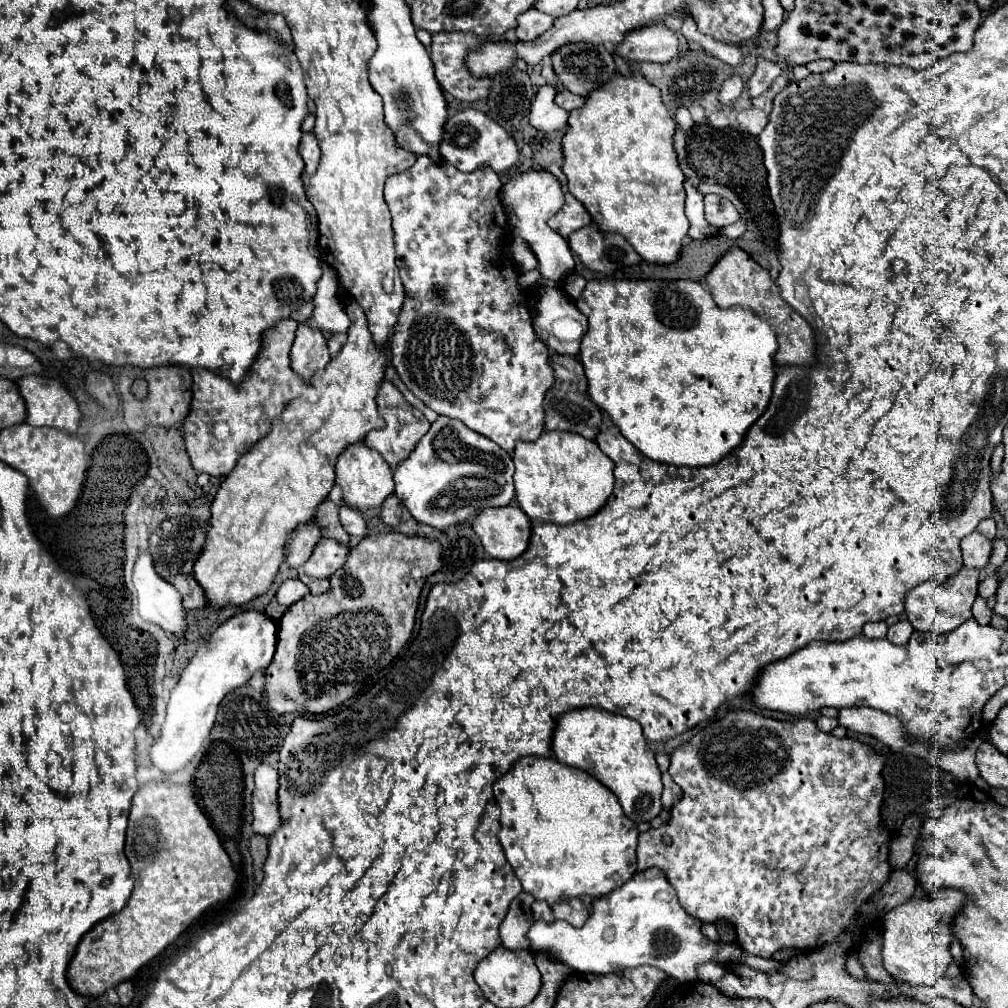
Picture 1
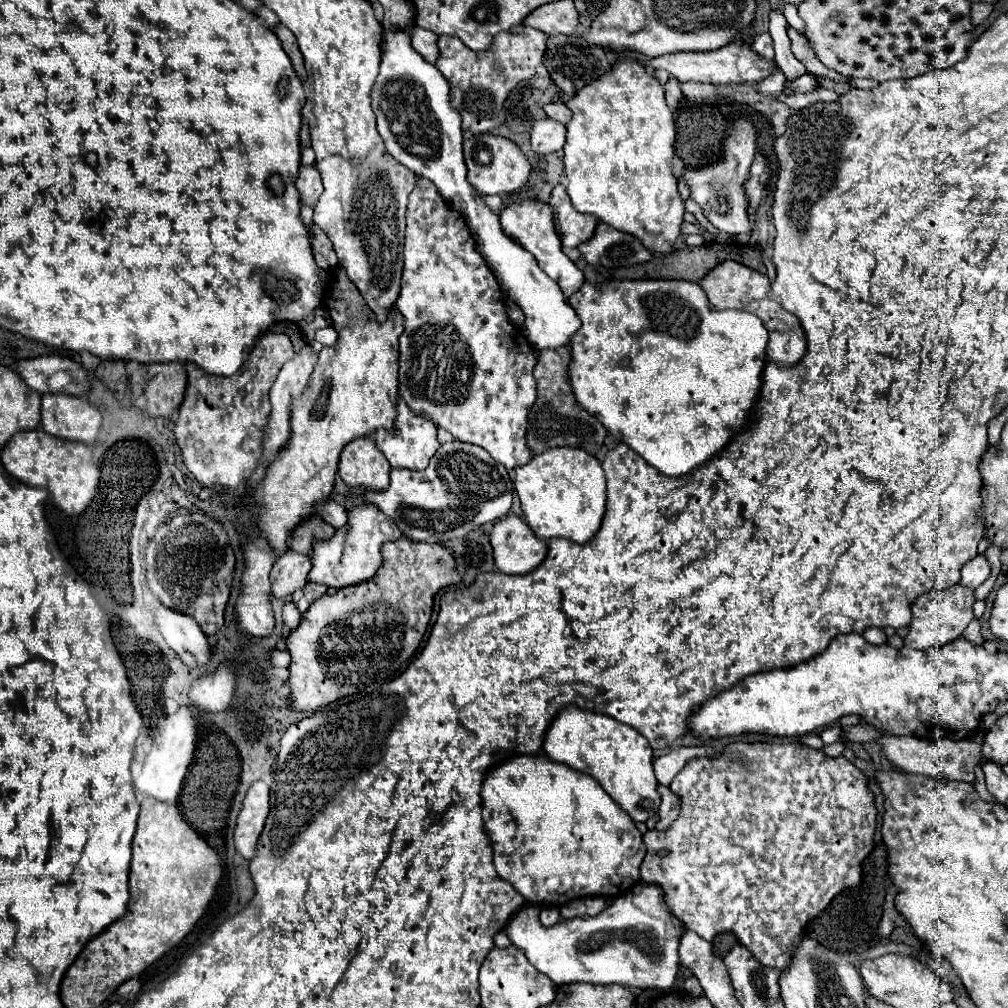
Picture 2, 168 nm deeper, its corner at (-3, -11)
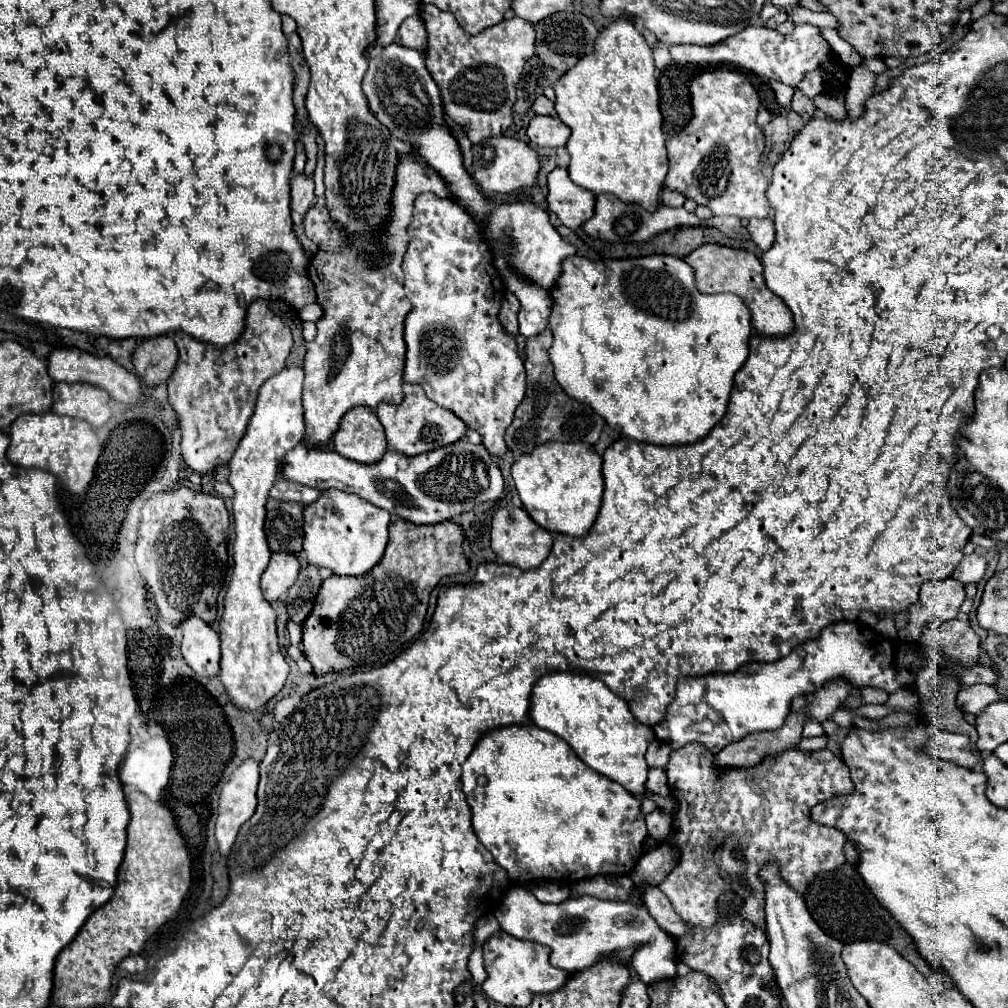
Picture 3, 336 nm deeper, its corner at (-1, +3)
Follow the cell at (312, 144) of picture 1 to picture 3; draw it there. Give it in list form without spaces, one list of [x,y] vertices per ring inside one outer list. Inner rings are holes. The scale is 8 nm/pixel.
[[[293,173],[291,177],[291,209],[305,215],[315,197],[315,183],[313,177],[307,173]]]

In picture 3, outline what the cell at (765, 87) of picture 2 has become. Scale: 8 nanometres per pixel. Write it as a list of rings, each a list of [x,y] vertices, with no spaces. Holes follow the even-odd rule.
[[[769,81],[769,85],[771,85],[771,89],[775,91],[775,97],[777,97],[777,101],[779,101],[781,105],[789,107],[789,103],[791,103],[791,97],[793,97],[793,87],[789,87],[789,85],[783,85],[781,81]]]

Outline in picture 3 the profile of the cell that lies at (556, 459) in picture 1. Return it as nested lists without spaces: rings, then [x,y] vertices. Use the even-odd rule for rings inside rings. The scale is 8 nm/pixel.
[[[549,441],[545,445],[539,445],[531,453],[521,455],[513,463],[511,475],[525,511],[537,525],[551,533],[567,533],[571,537],[581,537],[591,529],[595,513],[601,505],[601,465],[603,459],[597,455],[593,445]]]

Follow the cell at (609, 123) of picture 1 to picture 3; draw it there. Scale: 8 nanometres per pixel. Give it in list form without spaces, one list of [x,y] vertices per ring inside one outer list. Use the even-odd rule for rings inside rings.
[[[619,19],[603,29],[595,41],[595,51],[581,57],[581,61],[569,69],[553,89],[557,95],[555,109],[559,119],[571,129],[567,141],[571,181],[593,195],[611,193],[625,203],[635,203],[649,209],[649,213],[655,213],[667,175],[667,149],[665,133],[661,129],[663,117],[659,109],[659,81],[653,65],[653,51],[635,25],[629,19]]]

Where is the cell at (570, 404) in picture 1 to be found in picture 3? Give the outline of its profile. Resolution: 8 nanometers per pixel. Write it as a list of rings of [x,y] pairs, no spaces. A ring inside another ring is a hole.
[[[549,327],[543,333],[527,339],[527,349],[525,349],[527,393],[521,405],[517,407],[515,419],[509,425],[505,435],[507,447],[515,453],[529,453],[539,443],[547,443],[547,441],[583,441],[583,443],[595,445],[605,425],[603,417],[597,411],[593,411],[589,405],[563,393],[561,385],[557,383],[553,375],[553,365],[547,353],[551,343],[553,343],[553,333]]]

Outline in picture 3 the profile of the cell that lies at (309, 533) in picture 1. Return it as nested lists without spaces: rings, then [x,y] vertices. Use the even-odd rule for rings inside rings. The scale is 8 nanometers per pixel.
[[[277,551],[271,555],[271,561],[261,577],[261,589],[269,603],[281,599],[289,587],[297,581],[299,575],[299,557],[289,551]]]

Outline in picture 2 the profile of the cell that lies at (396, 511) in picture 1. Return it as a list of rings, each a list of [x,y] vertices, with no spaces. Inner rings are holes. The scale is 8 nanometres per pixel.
[[[367,503],[355,505],[347,509],[347,515],[349,515],[347,523],[341,529],[335,529],[335,535],[331,539],[321,543],[317,541],[313,545],[313,553],[311,553],[313,567],[309,571],[309,581],[323,583],[331,589],[363,583],[371,579],[383,565],[383,555],[381,555],[383,543],[401,537],[401,531],[395,527],[395,523],[391,523],[391,519],[387,519],[387,515],[383,515],[375,505],[367,505]],[[349,525],[359,525],[359,527],[349,527]]]

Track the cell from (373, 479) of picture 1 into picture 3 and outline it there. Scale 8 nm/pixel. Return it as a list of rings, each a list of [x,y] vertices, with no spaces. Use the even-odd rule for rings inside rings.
[[[355,407],[341,419],[337,433],[333,435],[335,451],[357,463],[377,463],[387,453],[387,441],[383,425],[373,409]]]

